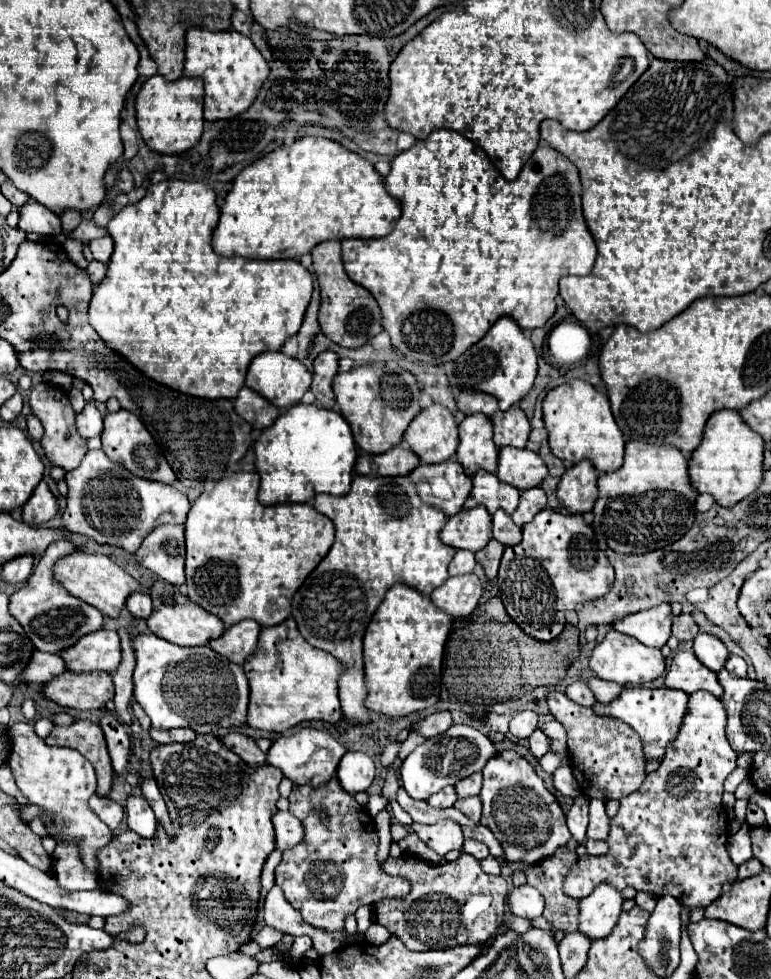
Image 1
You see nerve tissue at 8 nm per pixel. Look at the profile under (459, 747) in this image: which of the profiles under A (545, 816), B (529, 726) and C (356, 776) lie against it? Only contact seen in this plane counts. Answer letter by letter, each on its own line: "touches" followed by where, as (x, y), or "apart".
A: touches (488, 760)
B: apart
C: apart

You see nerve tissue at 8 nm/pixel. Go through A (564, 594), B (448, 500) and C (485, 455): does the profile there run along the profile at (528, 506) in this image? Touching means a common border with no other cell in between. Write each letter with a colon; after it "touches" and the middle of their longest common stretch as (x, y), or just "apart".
A: touches (534, 516)
B: apart
C: apart

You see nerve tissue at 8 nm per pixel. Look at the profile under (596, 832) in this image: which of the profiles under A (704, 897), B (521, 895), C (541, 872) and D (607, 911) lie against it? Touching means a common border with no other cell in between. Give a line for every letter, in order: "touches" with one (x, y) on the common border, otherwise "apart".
A: touches (608, 830)
B: apart
C: apart
D: apart

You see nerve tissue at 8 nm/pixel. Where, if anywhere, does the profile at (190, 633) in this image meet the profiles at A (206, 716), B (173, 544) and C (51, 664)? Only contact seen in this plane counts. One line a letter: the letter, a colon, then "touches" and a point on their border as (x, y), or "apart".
A: touches (176, 643)
B: touches (168, 582)
C: apart

